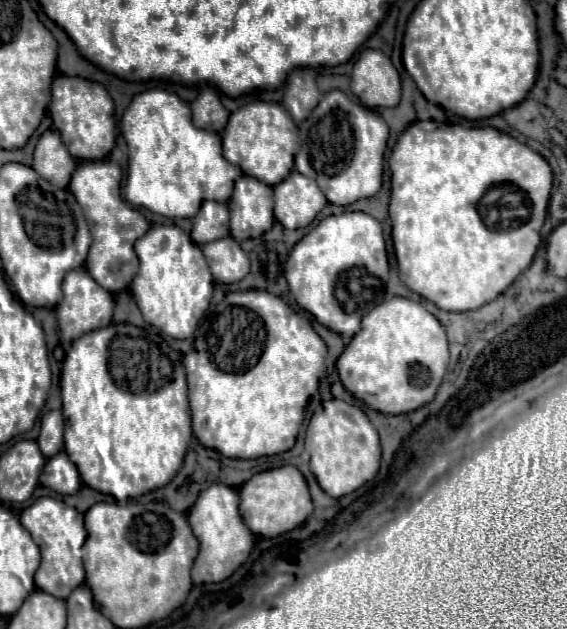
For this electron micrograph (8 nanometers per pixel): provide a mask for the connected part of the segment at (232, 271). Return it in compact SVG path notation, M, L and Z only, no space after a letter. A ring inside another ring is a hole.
M233 237L211 241L201 249L217 283L237 283L249 273L249 257Z

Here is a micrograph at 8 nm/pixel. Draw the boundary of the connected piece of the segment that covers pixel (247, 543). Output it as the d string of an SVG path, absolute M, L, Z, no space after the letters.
M215 483L209 489L201 491L195 505L187 513L187 519L195 537L199 539L199 555L193 565L191 577L193 583L221 583L229 579L239 565L243 565L249 559L249 553L253 549L253 533L245 527L239 515L239 495L235 489Z

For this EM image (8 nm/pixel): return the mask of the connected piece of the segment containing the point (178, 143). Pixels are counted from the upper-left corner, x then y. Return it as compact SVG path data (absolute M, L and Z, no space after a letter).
M151 89L135 95L125 109L121 119L121 131L127 141L128 169L123 187L127 203L135 207L145 207L151 213L165 217L195 217L201 203L207 199L227 203L237 179L237 167L231 165L223 156L222 140L219 134L199 129L191 121L191 109L175 93L163 89Z

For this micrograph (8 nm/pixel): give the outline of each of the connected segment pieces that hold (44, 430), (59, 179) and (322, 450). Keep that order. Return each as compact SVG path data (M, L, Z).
M59 409L49 411L41 417L41 433L37 443L41 447L41 453L45 453L45 457L53 457L63 449L63 429L65 421Z
M53 129L45 131L35 147L33 169L51 185L63 189L69 185L69 177L75 167L77 161L65 149L59 133Z
M327 401L321 411L315 411L305 437L305 449L311 455L311 471L321 489L329 497L343 497L371 481L379 469L381 445L379 435L361 409L345 405L343 401Z

